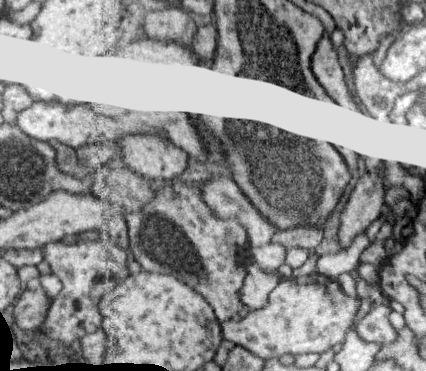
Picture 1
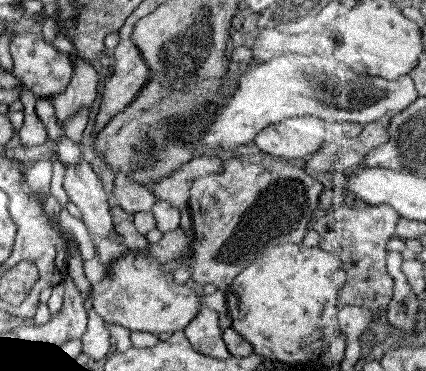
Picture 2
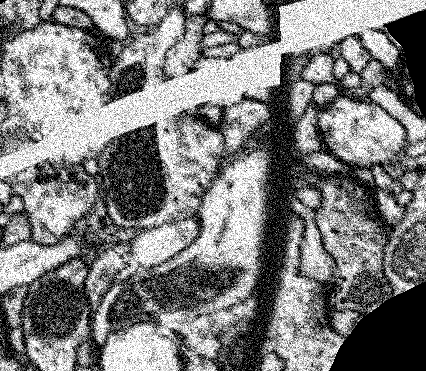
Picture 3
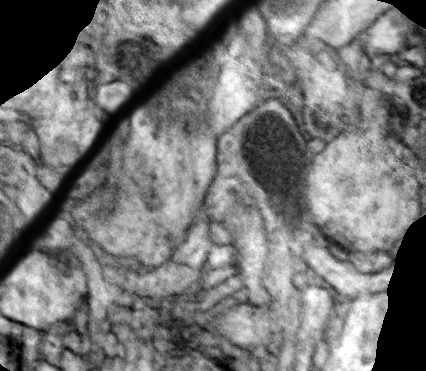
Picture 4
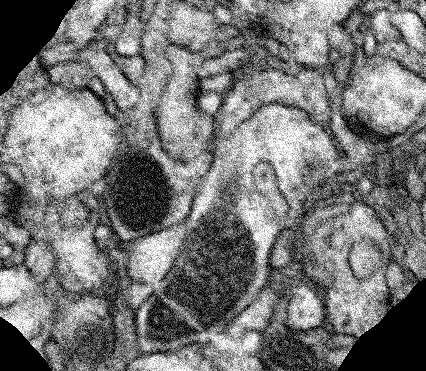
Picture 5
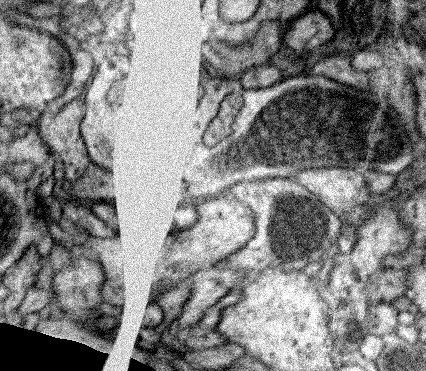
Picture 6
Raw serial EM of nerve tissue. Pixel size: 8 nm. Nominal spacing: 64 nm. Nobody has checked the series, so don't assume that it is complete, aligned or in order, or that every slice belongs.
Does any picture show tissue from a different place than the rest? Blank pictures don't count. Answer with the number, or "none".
none

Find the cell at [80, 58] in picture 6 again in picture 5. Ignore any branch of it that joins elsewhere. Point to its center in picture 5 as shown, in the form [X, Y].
[344, 136]

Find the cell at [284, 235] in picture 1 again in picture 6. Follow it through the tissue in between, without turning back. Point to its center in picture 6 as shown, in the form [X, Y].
[64, 134]

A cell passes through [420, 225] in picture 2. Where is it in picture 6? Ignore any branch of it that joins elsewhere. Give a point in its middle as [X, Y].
[385, 285]

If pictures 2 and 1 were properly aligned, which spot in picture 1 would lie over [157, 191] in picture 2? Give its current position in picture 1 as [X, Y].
[281, 224]

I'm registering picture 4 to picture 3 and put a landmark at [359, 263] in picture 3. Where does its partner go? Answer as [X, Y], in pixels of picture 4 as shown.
[30, 198]

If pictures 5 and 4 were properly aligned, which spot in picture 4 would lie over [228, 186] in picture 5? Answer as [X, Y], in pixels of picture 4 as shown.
[185, 177]

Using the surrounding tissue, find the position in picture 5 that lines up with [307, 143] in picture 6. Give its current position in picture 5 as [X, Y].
[199, 262]

